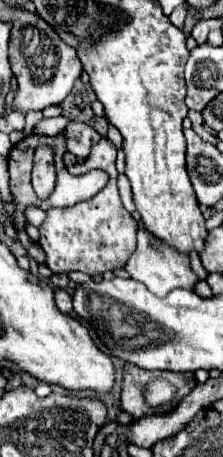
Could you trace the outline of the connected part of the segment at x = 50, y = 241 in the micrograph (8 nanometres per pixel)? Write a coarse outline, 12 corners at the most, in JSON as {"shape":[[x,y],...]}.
{"shape":[[93,146],[69,174],[103,170],[107,186],[47,210],[51,272],[123,268],[137,222],[117,190],[115,146]]}

